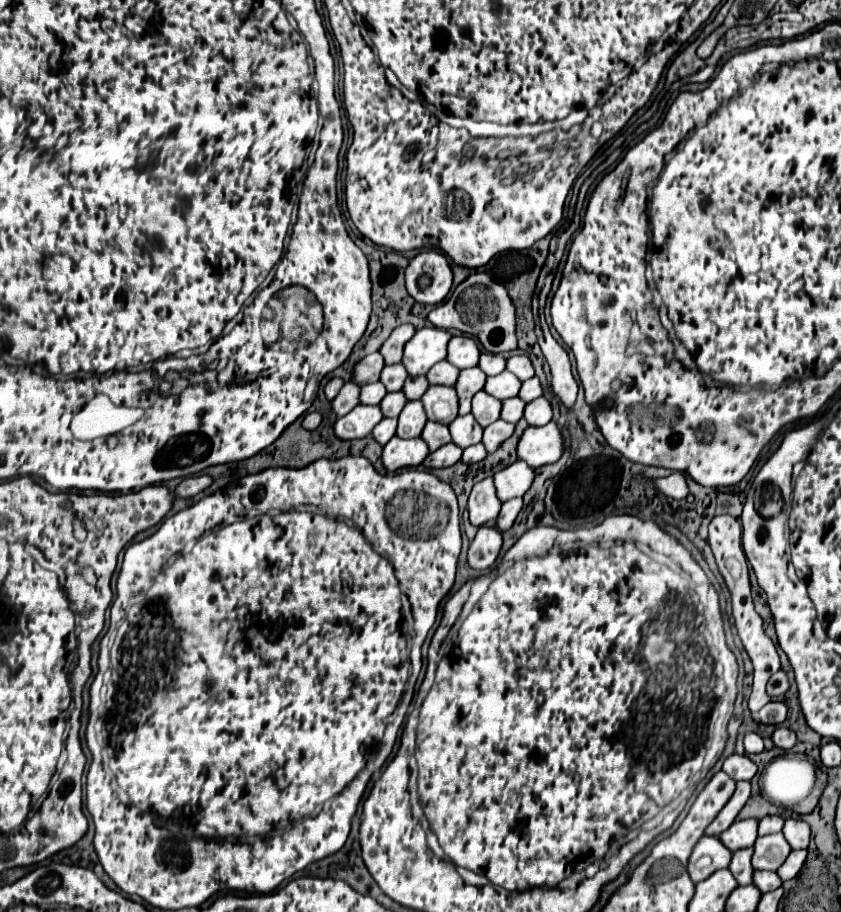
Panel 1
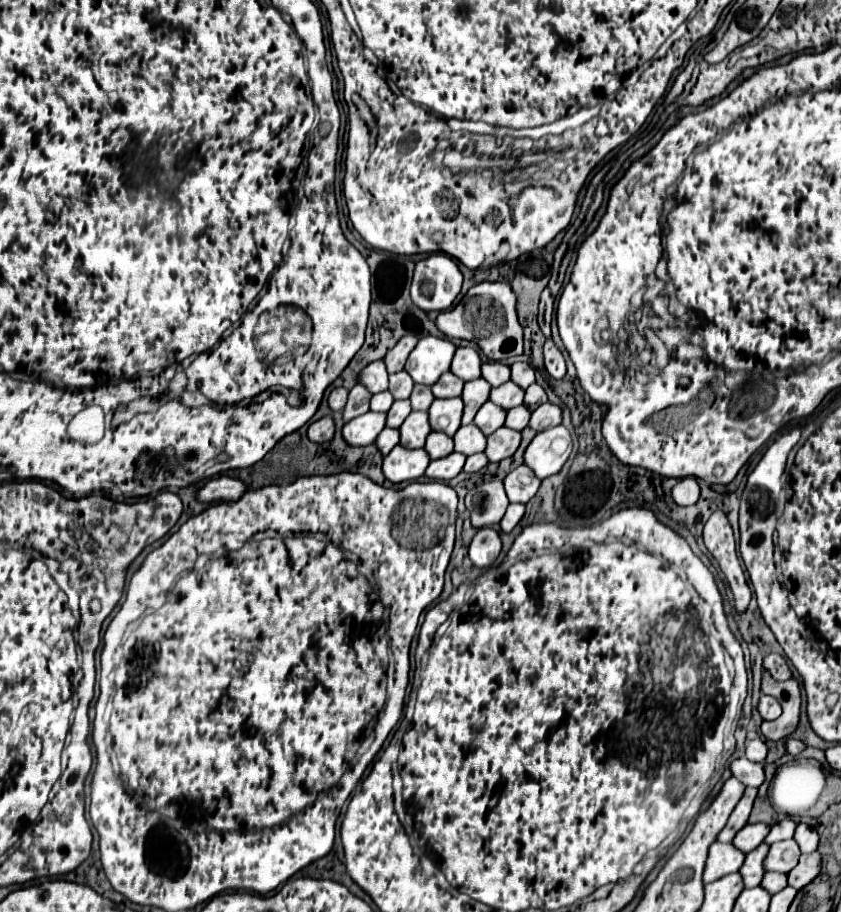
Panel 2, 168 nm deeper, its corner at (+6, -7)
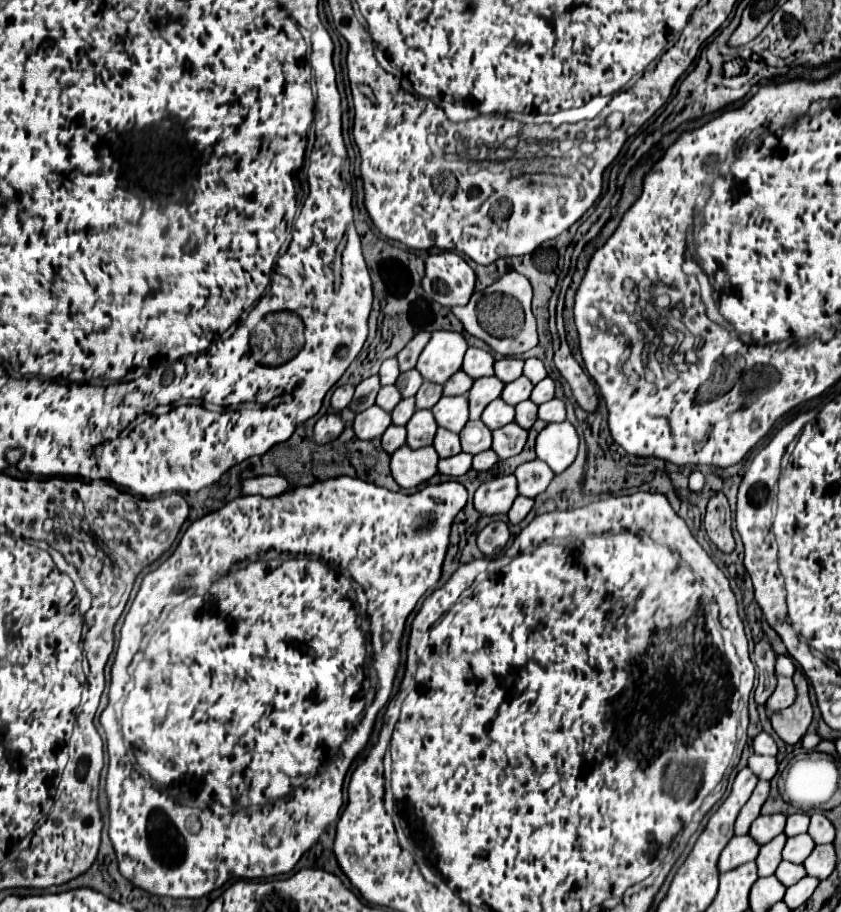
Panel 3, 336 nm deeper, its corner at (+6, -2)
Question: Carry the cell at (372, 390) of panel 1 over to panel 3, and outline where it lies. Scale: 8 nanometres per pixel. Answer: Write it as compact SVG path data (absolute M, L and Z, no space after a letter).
M382 386L380 392L378 392L378 398L376 398L376 404L386 410L386 412L392 412L394 406L400 402L400 392L396 386Z

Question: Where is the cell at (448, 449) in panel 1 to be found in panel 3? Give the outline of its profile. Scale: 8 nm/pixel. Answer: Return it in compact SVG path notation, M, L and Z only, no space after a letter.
M460 452L456 456L438 460L438 472L446 474L446 476L452 476L452 478L458 478L458 476L466 474L470 470L470 466L472 466L472 456L466 454L466 452Z

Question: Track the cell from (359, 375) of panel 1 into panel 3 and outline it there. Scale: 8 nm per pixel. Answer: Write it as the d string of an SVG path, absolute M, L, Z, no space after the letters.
M390 358L390 360L382 362L380 372L378 372L380 384L382 384L382 386L384 386L384 384L394 384L396 378L398 378L398 374L400 374L400 370L398 370L398 360L396 360L396 358Z

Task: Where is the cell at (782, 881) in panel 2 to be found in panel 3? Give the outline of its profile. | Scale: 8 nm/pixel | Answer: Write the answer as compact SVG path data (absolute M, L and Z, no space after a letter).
M780 862L778 870L774 872L774 876L788 888L792 884L796 884L800 878L806 876L804 866L802 864L792 864L792 862Z

